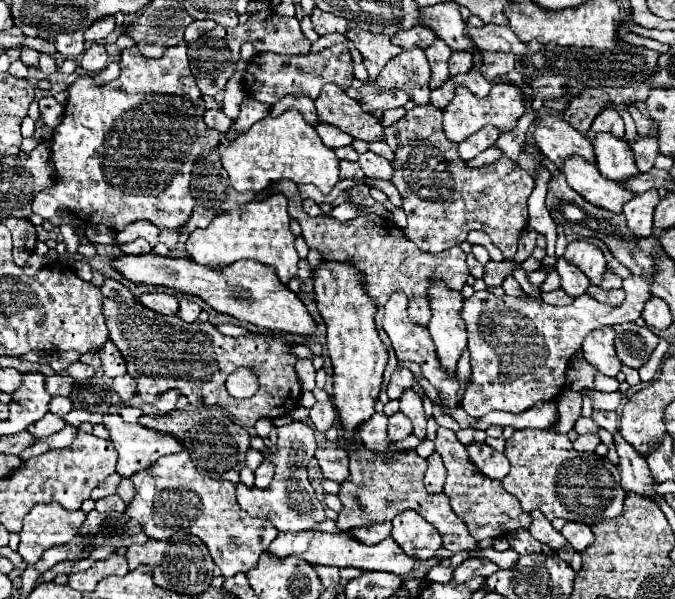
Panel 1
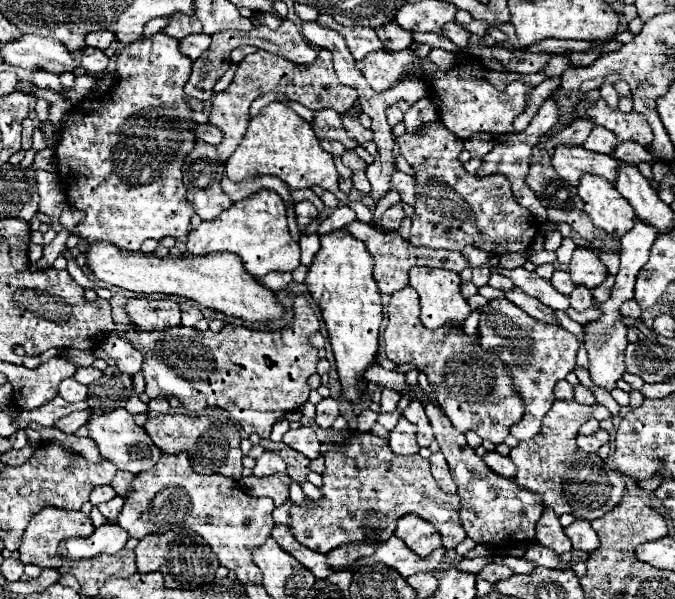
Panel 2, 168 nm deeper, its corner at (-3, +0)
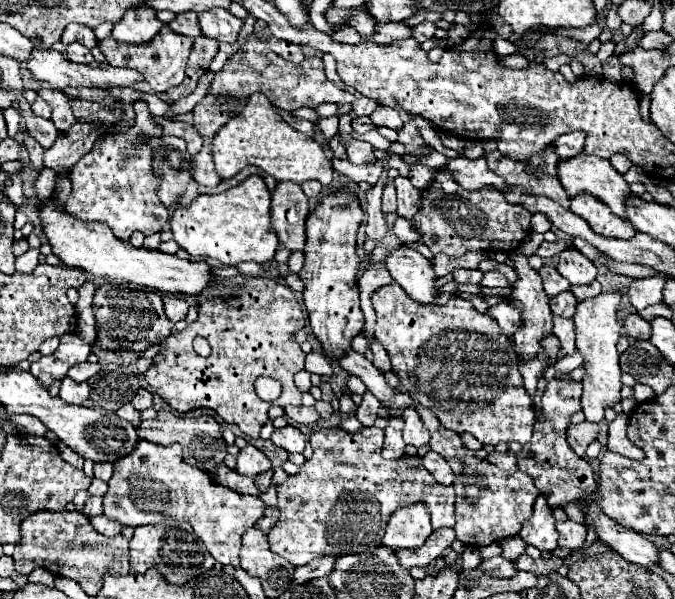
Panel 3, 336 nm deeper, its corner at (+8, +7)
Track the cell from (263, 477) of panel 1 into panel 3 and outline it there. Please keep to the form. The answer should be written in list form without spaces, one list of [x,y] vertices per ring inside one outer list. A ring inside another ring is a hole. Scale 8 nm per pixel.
[[[245,445],[235,459],[237,459],[235,471],[241,475],[247,475],[247,477],[255,477],[255,475],[271,469],[269,459],[259,449],[255,449],[253,445]]]

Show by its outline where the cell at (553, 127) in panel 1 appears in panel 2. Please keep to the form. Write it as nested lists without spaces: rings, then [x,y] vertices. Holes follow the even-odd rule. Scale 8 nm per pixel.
[[[560,144],[554,148],[554,154],[550,158],[554,170],[558,172],[560,178],[564,178],[570,184],[578,184],[580,176],[584,172],[598,174],[610,182],[616,180],[616,168],[618,160],[614,160],[608,154],[592,152],[586,150],[584,146],[570,146],[570,144]]]

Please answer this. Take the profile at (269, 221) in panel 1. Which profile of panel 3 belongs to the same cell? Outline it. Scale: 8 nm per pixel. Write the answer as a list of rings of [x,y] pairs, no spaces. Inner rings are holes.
[[[249,175],[239,185],[217,193],[197,195],[191,205],[177,207],[171,215],[173,239],[191,255],[207,255],[237,265],[243,261],[269,263],[277,251],[277,235],[269,219],[271,193],[259,175]]]

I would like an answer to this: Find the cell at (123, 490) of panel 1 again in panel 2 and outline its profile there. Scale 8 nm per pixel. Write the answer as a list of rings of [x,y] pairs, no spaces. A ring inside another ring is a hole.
[[[118,472],[118,474],[114,476],[114,480],[110,482],[110,486],[116,490],[116,494],[126,496],[128,490],[130,490],[132,480],[134,480],[134,474],[130,474],[130,472]]]

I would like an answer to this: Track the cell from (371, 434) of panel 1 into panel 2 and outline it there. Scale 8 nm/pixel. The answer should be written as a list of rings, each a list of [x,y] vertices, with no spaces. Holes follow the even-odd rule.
[[[364,410],[358,418],[358,432],[370,432],[376,422],[378,422],[378,414],[372,410]]]

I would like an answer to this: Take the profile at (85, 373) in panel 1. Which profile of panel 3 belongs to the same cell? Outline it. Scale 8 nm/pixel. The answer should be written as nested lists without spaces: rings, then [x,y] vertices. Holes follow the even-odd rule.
[[[77,363],[77,365],[73,365],[69,371],[67,371],[67,377],[71,377],[73,381],[77,381],[77,383],[81,383],[81,381],[89,381],[97,371],[99,371],[101,367],[99,367],[99,363]]]

